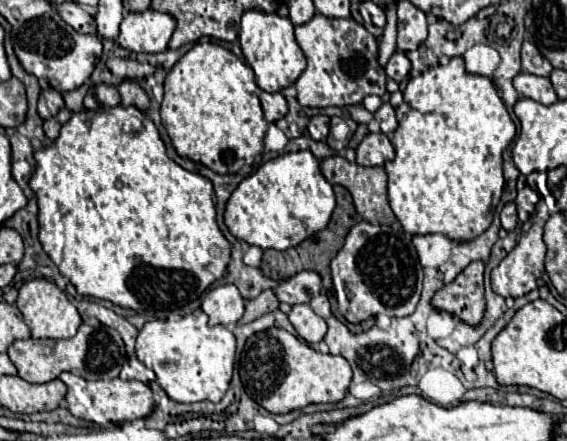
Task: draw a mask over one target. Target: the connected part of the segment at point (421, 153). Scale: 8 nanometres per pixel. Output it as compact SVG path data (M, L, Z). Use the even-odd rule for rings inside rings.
M452 57L448 65L430 67L426 73L414 75L404 89L404 103L396 109L398 129L392 135L396 149L394 161L388 161L388 199L390 207L410 235L442 233L452 241L470 241L482 235L500 201L502 151L516 135L516 125L504 107L494 83L488 77L466 73L462 57Z

